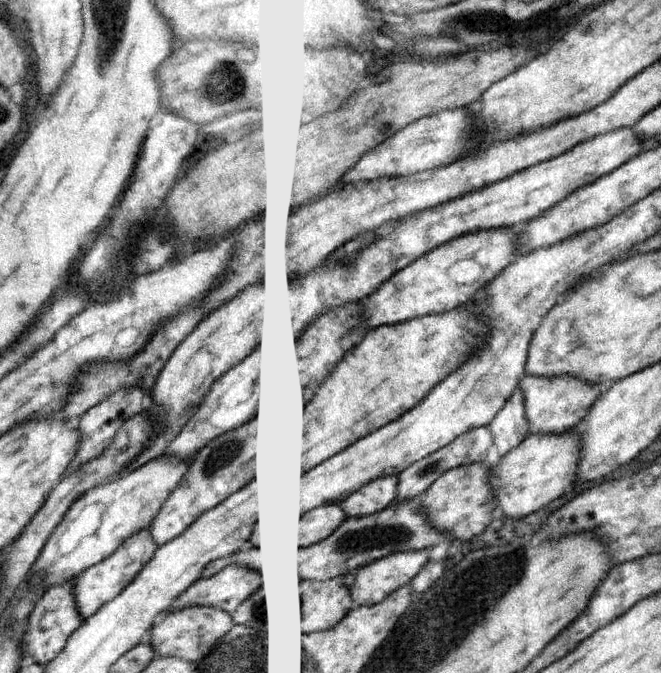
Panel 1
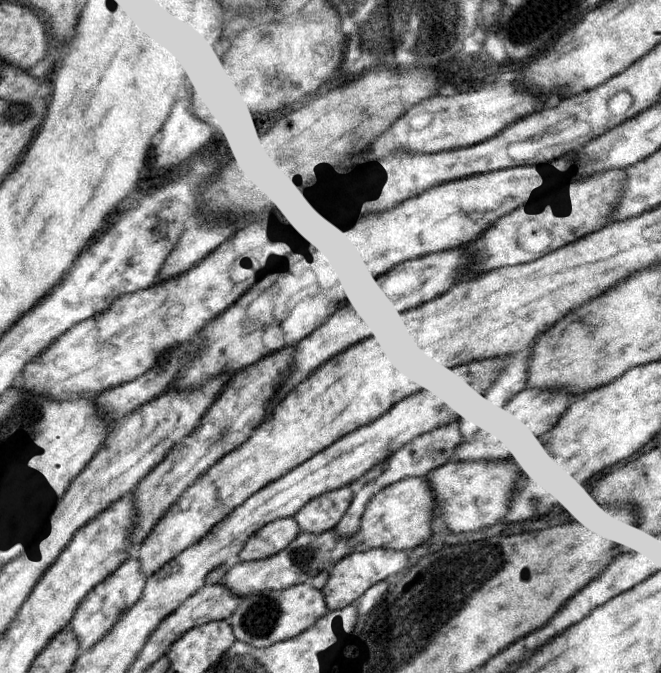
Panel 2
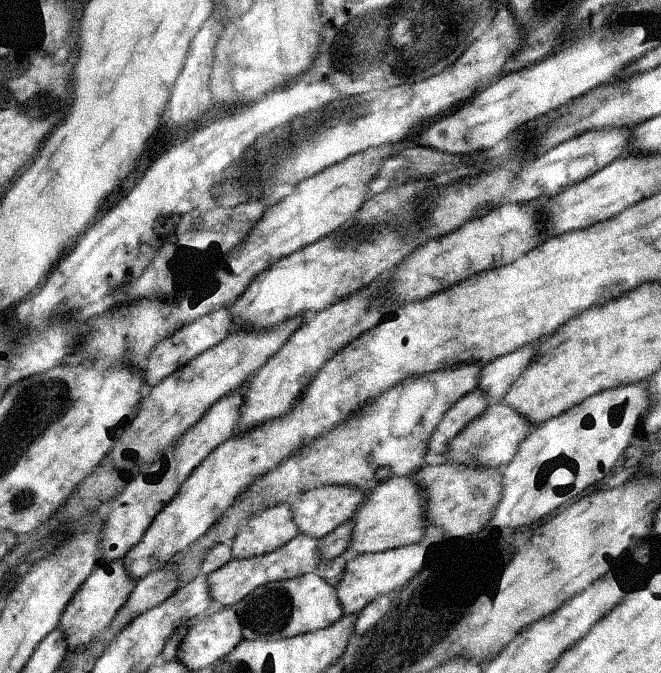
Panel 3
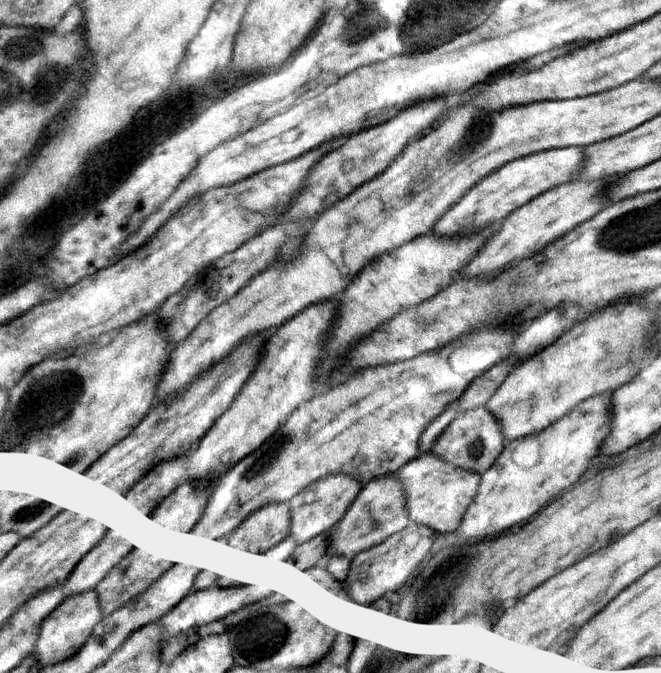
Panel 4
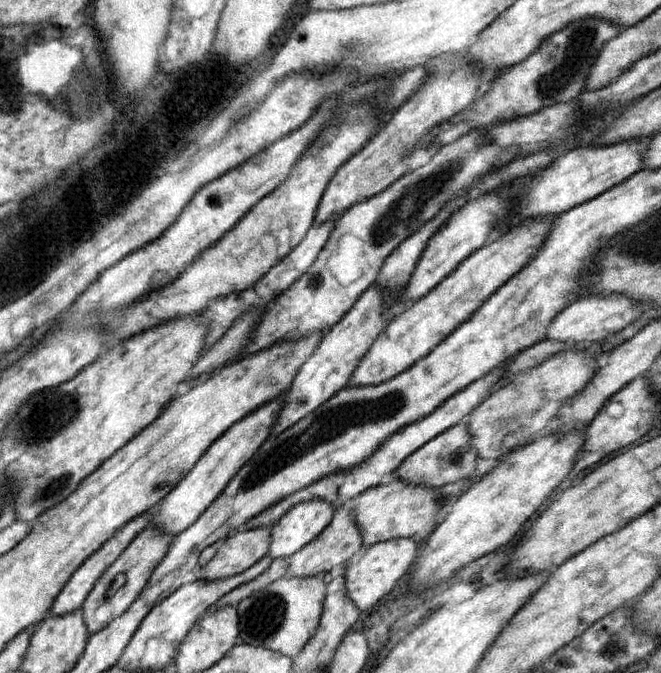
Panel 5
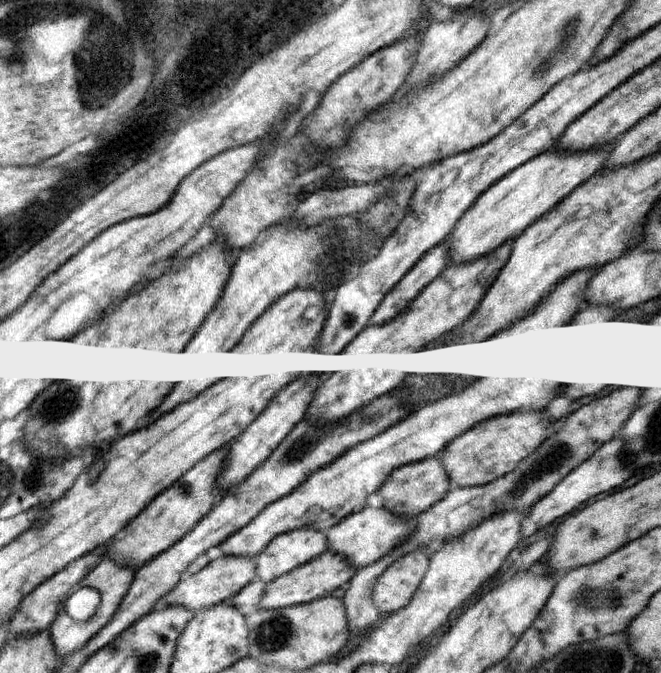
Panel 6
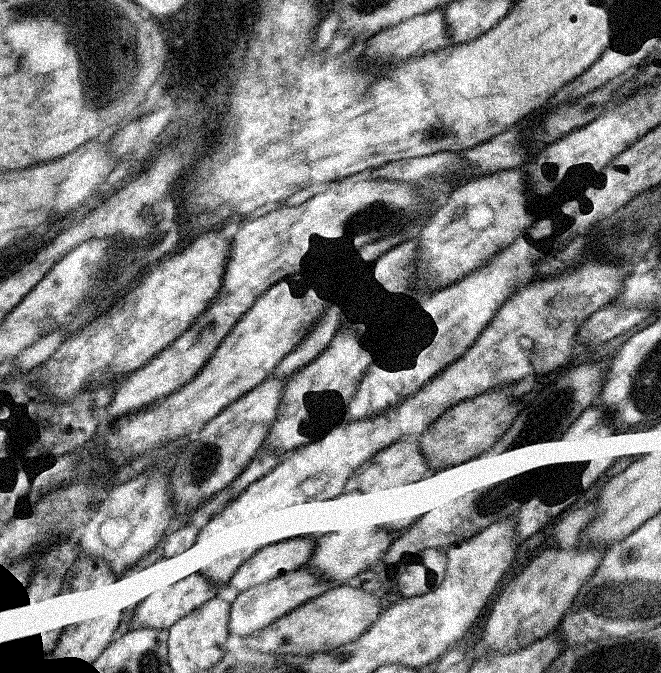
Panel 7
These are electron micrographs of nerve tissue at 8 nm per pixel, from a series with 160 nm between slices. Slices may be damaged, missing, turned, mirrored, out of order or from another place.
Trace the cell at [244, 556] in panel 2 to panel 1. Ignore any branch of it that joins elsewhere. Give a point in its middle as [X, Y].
[316, 526]

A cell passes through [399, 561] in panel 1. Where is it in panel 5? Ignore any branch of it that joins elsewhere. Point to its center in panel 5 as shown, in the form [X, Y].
[374, 573]

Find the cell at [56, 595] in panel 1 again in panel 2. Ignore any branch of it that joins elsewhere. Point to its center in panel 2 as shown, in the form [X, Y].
[56, 665]

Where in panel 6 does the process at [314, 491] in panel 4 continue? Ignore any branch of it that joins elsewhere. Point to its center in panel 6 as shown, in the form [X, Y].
[289, 551]

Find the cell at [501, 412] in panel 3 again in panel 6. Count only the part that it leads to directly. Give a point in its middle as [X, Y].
[414, 488]

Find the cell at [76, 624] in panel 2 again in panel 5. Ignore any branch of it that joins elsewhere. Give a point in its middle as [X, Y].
[59, 646]

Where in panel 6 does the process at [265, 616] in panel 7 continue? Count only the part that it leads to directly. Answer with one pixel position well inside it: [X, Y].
[327, 573]

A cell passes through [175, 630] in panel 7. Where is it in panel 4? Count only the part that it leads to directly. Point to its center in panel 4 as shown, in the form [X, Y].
[204, 663]

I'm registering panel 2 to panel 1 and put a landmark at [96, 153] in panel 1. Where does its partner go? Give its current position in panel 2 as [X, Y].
[102, 162]

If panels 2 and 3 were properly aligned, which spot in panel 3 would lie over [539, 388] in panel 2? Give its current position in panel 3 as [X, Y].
[526, 397]

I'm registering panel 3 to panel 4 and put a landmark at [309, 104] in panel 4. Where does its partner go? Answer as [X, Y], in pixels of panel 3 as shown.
[297, 122]

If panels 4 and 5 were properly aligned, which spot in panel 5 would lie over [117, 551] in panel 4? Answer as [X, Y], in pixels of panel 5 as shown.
[125, 545]

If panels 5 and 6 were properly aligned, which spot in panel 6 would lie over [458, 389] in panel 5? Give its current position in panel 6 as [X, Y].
[454, 408]

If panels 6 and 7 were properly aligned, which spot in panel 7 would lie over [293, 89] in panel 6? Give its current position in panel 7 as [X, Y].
[291, 91]

